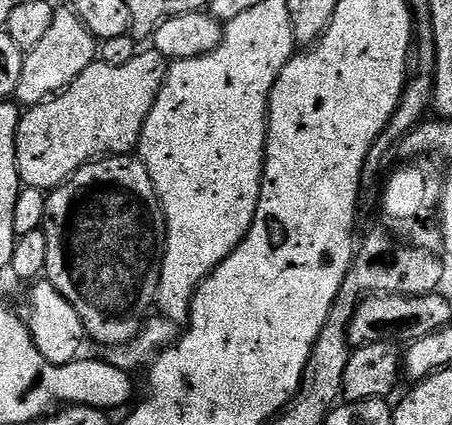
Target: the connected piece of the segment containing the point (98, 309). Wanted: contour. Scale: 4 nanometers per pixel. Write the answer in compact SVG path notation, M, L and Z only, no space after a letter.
M134 153L108 155L101 159L95 159L93 163L85 163L74 176L47 194L41 231L47 242L45 278L52 285L56 285L56 289L66 298L68 305L72 305L72 309L76 309L87 336L91 340L94 338L98 343L106 343L107 348L117 347L127 339L133 339L138 334L144 320L151 314L158 298L158 282L162 276L162 253L166 241L166 220L162 217L162 207L158 203L158 195L154 192L154 186L148 177L148 169L142 164L141 158Z

